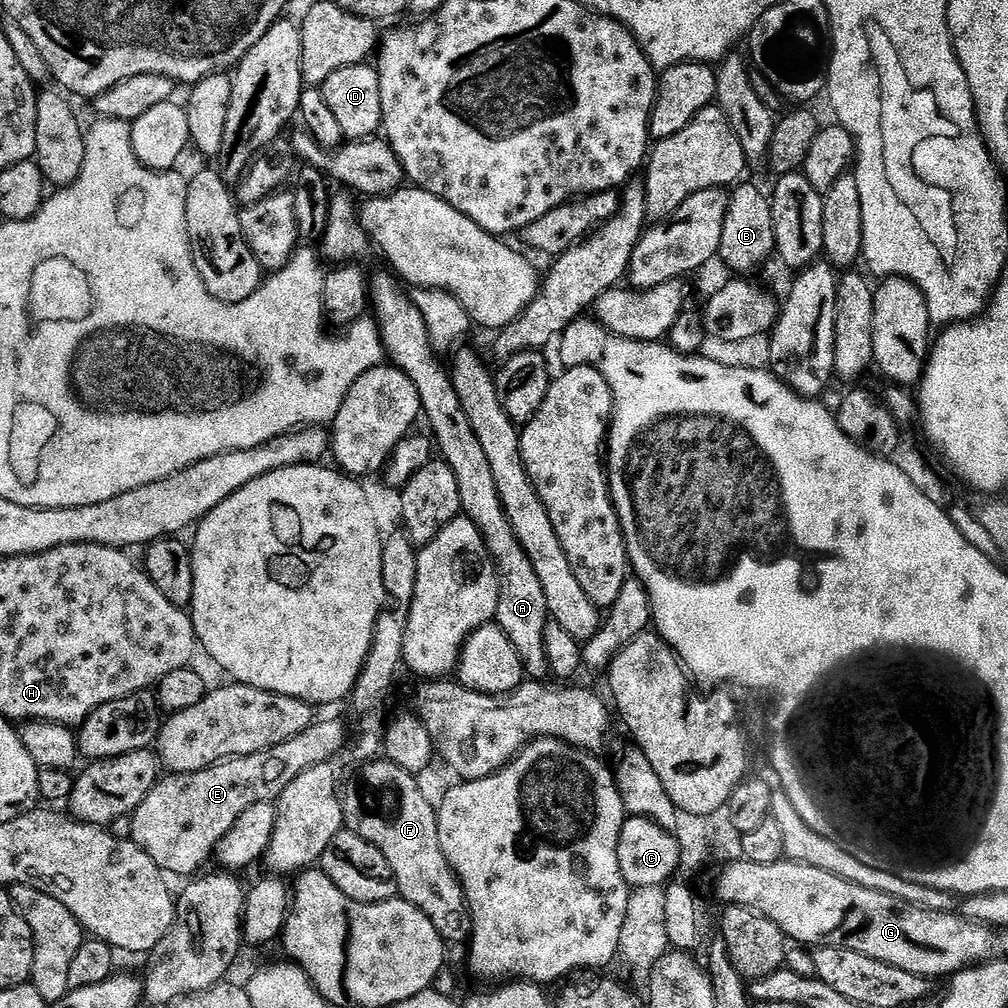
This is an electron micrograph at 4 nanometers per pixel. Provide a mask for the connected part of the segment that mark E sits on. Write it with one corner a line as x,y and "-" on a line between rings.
324,720
321,722
314,722
302,734
298,734
294,738
290,738
286,742
282,742
273,748
262,750
258,754
250,754
249,756
233,756
231,760
222,760
219,764
211,764
208,768
203,768
197,772
177,772
175,774
165,775
163,778
157,780
156,785
150,790
150,794
146,794
144,801
137,806
135,812
132,813
130,819
132,822
131,839
135,840
137,844
143,848
146,854
150,854
150,858
158,865
165,873
171,874
173,872
176,876
188,876
184,878
192,878
201,871
200,867
207,862
208,859
213,859
214,853
219,849
222,838
226,838
226,834
234,826
234,822
238,822
238,818
250,806
254,806
258,802
272,802
282,794
288,783
298,778
304,771
316,764
323,764
325,761
331,761
335,752
340,748
340,724
336,720

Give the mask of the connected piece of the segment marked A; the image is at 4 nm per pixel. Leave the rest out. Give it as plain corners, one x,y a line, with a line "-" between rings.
380,276
370,284
370,308
376,311
374,319
380,329
380,337
384,339
385,353
391,363
406,373
414,384
421,399
423,419
428,419
432,427
435,447
450,470
454,470
454,478
458,480
460,511
478,526
484,545
496,562
500,593
495,623
508,635
525,665
529,669
536,668
540,662
542,664
545,655
544,628
550,623
542,582
538,582
538,574
534,574
534,566
526,550
522,550
514,534
514,526
510,526
510,518
506,518
498,486
494,486
494,472
490,470
490,462
482,451
482,444
478,442
478,434
474,434
474,426
470,426
470,418
466,418
462,410
462,402
458,402
451,375
435,356
437,353
434,351
430,324
424,321
415,302
396,285
397,277
392,276

